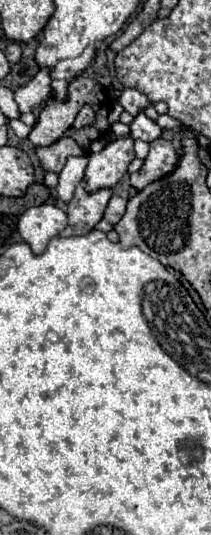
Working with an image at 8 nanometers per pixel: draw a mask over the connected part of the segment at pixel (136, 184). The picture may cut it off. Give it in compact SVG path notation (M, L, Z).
M162 137L154 139L150 143L150 153L144 159L142 169L130 175L130 185L140 191L148 183L152 183L152 181L164 177L166 173L170 173L176 167L176 163L178 163L178 153L172 147L172 143L162 139Z

